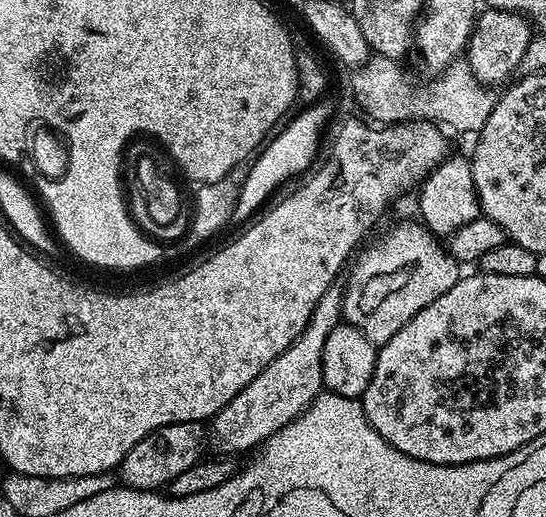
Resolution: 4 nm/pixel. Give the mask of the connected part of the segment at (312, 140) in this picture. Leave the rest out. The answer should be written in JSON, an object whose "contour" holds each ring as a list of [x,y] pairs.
{"contour":[[[323,99],[300,110],[302,111],[296,117],[289,118],[290,123],[280,133],[278,131],[253,158],[250,173],[239,191],[238,201],[235,202],[231,218],[233,222],[244,223],[251,220],[269,202],[268,197],[274,189],[302,172],[305,174],[313,166],[312,161],[318,151],[322,127],[333,117],[334,105],[330,99]]]}

